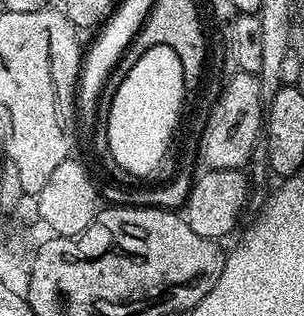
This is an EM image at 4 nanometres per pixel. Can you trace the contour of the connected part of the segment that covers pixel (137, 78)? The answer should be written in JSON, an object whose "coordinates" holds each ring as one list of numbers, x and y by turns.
{"coordinates":[[157,46,148,48,130,71,124,76,124,84,116,88,116,96,112,100,112,112,108,112,108,132,106,146,114,157,114,162,122,170,130,174,150,174,166,158,166,149,174,138,174,129,178,126,178,117,182,114,182,97,188,93,184,80,184,68,180,64,180,56,172,52,172,48]]}

